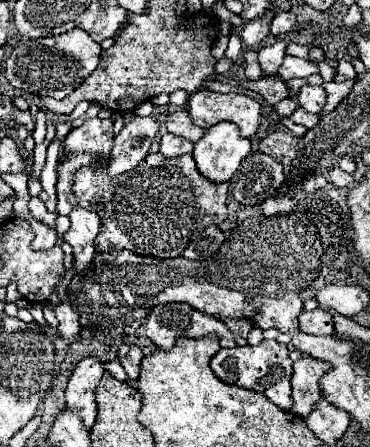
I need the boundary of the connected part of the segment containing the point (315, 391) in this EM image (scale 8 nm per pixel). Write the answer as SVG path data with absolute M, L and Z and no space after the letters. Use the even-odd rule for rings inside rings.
M300 358L292 364L292 412L300 418L306 418L312 411L312 404L322 398L320 378L328 372L328 364L316 358Z

